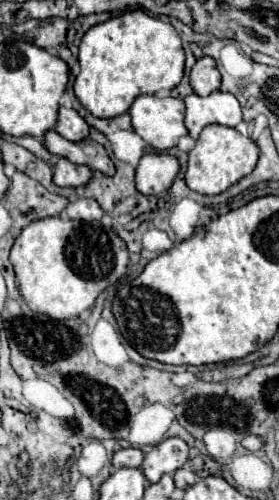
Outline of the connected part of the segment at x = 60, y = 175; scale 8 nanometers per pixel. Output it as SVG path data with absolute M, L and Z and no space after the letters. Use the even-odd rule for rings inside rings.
M60 157L54 165L54 183L58 187L84 187L92 179L92 171L86 165L74 165Z

